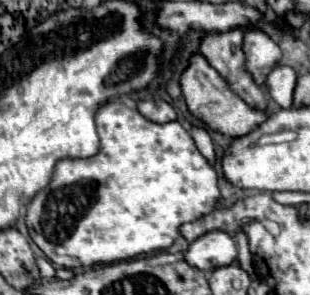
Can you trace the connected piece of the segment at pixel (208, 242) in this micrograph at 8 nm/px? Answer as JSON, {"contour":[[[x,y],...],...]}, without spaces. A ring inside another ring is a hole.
{"contour":[[[207,232],[197,238],[183,254],[183,260],[191,264],[191,268],[199,268],[201,272],[213,272],[215,268],[223,268],[233,264],[237,258],[235,240],[225,232]]]}

